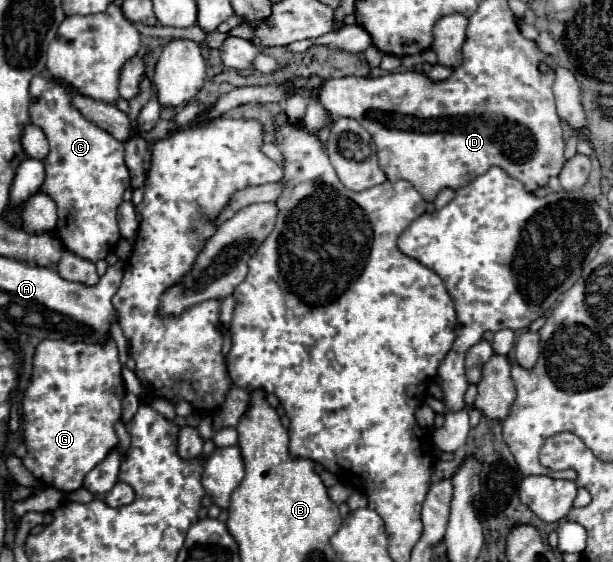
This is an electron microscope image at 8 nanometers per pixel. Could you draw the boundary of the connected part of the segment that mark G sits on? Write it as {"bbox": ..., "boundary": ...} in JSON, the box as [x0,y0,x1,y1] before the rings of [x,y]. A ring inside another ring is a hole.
{"bbox":[23,340,125,492],"boundary":[[[43,340],[37,350],[35,350],[35,358],[33,358],[33,376],[31,376],[31,384],[29,388],[25,390],[25,396],[23,396],[23,438],[25,438],[25,446],[27,446],[27,456],[23,458],[23,464],[25,468],[39,480],[43,482],[45,486],[51,486],[51,488],[57,488],[61,492],[75,492],[83,486],[83,478],[89,470],[93,470],[97,464],[101,464],[105,460],[105,456],[117,446],[117,434],[115,434],[115,422],[121,418],[121,404],[123,404],[123,398],[125,398],[125,384],[123,384],[123,378],[121,378],[121,364],[119,364],[119,358],[117,358],[117,346],[115,342],[109,342],[105,346],[99,346],[99,344],[83,344],[83,342],[77,342],[77,344],[69,344],[65,340]]]}

